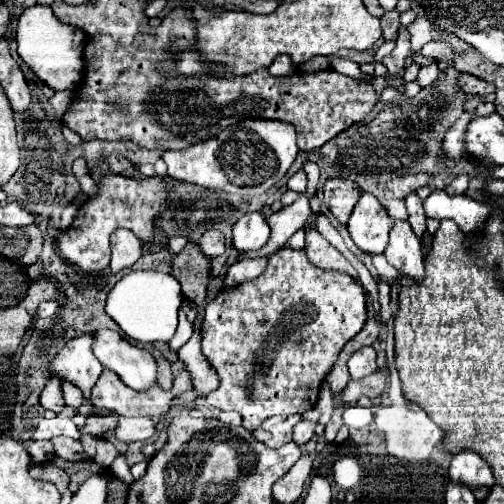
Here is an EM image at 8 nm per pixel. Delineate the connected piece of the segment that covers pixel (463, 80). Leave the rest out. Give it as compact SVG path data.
M462 74L460 76L460 86L462 86L462 90L466 94L478 94L478 96L486 96L486 94L490 94L490 92L496 90L494 84L484 82L484 80L480 80L476 76L470 76L470 74Z

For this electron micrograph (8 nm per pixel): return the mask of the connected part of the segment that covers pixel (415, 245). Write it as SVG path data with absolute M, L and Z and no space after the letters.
M394 222L384 256L398 270L400 276L412 278L414 282L424 280L422 244L408 222Z

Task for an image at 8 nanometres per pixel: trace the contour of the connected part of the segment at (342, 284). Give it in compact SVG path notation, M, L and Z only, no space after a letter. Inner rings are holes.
M282 248L268 256L266 270L238 288L222 290L206 304L202 320L202 352L208 364L218 372L218 390L206 396L206 402L218 410L236 410L248 428L260 426L272 414L302 414L314 408L318 392L332 370L344 344L352 340L368 318L362 286L348 274L322 270L314 266L304 250Z

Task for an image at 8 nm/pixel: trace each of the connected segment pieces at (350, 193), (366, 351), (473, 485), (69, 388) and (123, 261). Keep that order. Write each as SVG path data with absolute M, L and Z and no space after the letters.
M330 178L324 184L324 202L326 202L328 210L336 216L336 220L344 226L346 226L346 222L356 206L360 194L362 194L360 188L352 180Z
M366 346L358 352L352 354L352 358L348 360L348 368L352 374L352 380L360 380L364 376L370 376L376 372L376 352L372 346Z
M470 450L452 456L452 464L450 464L448 474L450 474L452 482L462 484L470 490L494 486L492 468L488 468L484 458L480 458L478 454L474 454Z
M64 382L62 384L62 392L64 392L66 406L70 406L70 408L80 408L82 406L82 394L80 394L80 390L76 386Z
M116 230L110 236L110 246L112 246L112 260L110 260L110 270L122 272L130 268L140 256L142 256L142 242L130 232L130 230Z

